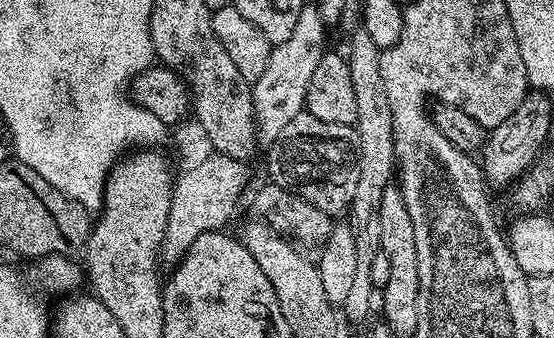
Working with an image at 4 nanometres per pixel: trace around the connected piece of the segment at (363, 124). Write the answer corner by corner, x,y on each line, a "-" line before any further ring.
362,27
352,30
349,49
345,51
349,63
349,75
352,76
353,92
357,102
357,123
353,126
359,137
359,174
357,188
349,206
349,224
353,231
353,244
357,247
357,272
349,290
349,299
341,306
351,321
363,321
371,313
371,293
373,286
369,279
369,267
373,264
373,255
381,252
381,195
392,182
396,172
393,139
393,117
390,115
388,96
381,83
380,50

